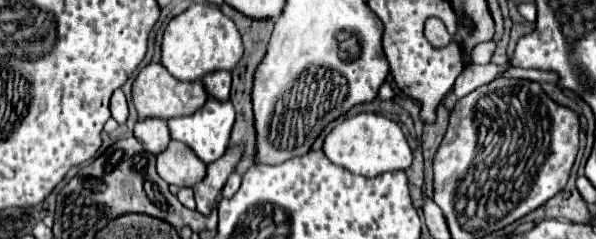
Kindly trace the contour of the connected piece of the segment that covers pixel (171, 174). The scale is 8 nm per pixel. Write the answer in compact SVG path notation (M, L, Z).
M172 141L158 157L158 175L178 187L194 187L206 177L206 163L184 143Z

